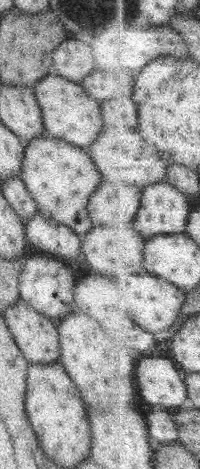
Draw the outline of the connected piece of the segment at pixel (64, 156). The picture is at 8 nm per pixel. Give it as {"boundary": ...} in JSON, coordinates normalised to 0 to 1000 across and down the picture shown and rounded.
{"boundary":[[[230,286],[175,290],[115,316],[115,341],[90,375],[165,420],[205,461],[340,482],[365,495],[385,495],[400,507],[415,495],[455,486],[425,439],[455,409],[485,401],[505,371],[475,362],[430,320]]]}

